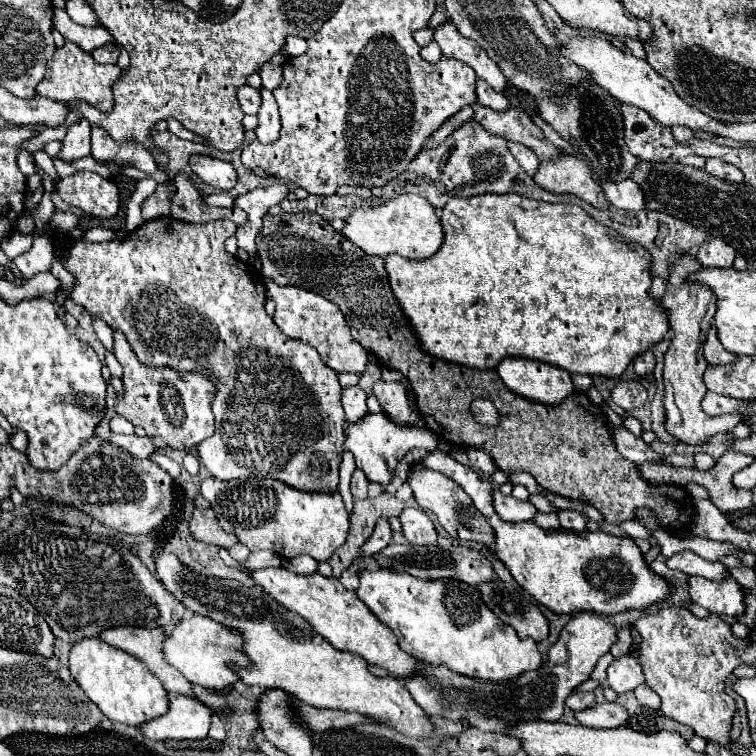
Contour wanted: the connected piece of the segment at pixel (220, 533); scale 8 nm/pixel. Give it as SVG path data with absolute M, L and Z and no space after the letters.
M194 509L188 529L190 529L190 535L196 541L202 541L202 543L218 545L218 547L224 547L224 549L238 543L238 539L232 533L226 533L218 525L218 521L216 521L216 517L212 515L210 509Z

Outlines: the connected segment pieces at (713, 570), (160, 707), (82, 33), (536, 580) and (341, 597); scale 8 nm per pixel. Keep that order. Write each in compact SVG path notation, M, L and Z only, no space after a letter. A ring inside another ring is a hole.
M688 549L680 551L680 553L672 555L672 557L668 557L666 565L670 569L678 569L678 571L682 571L686 575L698 575L698 577L706 577L706 579L712 579L712 581L724 579L724 577L730 575L728 569L722 563L718 563L718 561L716 563L706 561L700 555L688 551Z
M82 639L70 649L70 671L84 693L102 709L110 721L138 727L168 713L168 691L162 683L132 655L102 643L100 639Z
M54 9L54 27L62 33L66 41L76 43L86 53L92 53L100 45L112 41L112 35L104 27L82 27L74 23L62 9Z
M432 451L420 463L444 471L444 475L454 479L472 497L474 505L494 529L496 557L506 565L516 583L552 613L594 611L600 615L616 615L626 609L642 611L670 593L670 585L644 563L642 551L632 537L614 537L604 531L546 531L536 523L502 521L492 507L492 483L486 475L458 463L446 451Z
M284 567L260 569L254 573L254 579L278 603L282 603L284 607L290 607L290 611L296 611L298 615L302 615L312 625L312 629L318 635L322 635L332 647L356 653L366 663L384 667L390 675L394 675L398 679L406 679L420 671L420 661L416 661L412 655L404 653L398 647L396 635L384 623L380 623L372 615L372 611L368 611L368 607L356 597L356 591L346 589L340 583L340 579L336 579L336 577L328 579L328 577L322 577L320 573L296 575Z

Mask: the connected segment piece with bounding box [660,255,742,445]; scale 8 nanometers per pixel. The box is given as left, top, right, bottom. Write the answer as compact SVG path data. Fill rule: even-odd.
M680 255L680 259L670 269L670 281L666 287L664 297L660 299L660 305L668 309L668 323L674 329L674 339L670 341L668 351L664 353L664 409L666 409L666 431L676 437L680 443L686 445L702 445L712 435L732 429L742 420L741 415L732 413L717 417L710 417L702 411L700 401L706 395L704 385L704 371L708 367L702 345L704 335L712 327L712 315L716 313L716 295L708 291L708 287L700 287L700 283L684 283L684 275L690 275L692 271L700 271L700 263L696 263L690 255Z

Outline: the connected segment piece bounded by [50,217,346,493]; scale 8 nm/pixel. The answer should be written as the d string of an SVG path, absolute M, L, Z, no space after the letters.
M158 217L152 221L146 221L142 227L136 231L128 233L126 237L110 243L88 243L84 239L68 239L60 231L50 231L54 245L56 245L56 257L62 261L62 265L74 275L76 285L72 291L72 301L82 305L92 317L100 317L106 321L108 327L118 329L126 335L126 341L130 343L132 351L136 353L138 361L146 367L168 367L178 373L202 373L208 375L208 379L216 385L216 395L212 401L212 413L216 421L214 435L210 439L204 439L198 445L198 455L200 463L216 477L222 481L230 479L248 479L248 477L258 477L258 479L278 479L298 491L318 491L318 493L336 493L338 489L338 465L342 459L342 449L344 449L344 409L340 403L342 387L338 383L338 375L330 369L324 367L322 359L318 357L318 351L314 347L308 347L306 343L300 343L296 339L288 339L278 331L274 321L266 315L264 303L266 303L266 289L264 289L264 279L260 271L238 257L226 253L224 249L224 239L232 237L236 233L236 225L228 219L218 219L218 221L208 221L208 223L186 223L178 221L174 217Z

